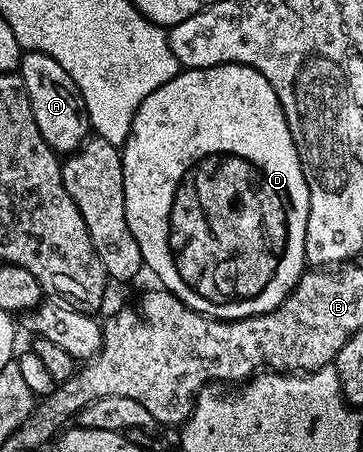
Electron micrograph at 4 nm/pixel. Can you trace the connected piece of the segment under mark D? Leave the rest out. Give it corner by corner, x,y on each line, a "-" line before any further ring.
226,63
180,70
179,74
165,81
161,89
153,89
153,93
141,101
127,139
123,142
121,154
125,177
125,217
133,237
137,237
137,245
141,245
141,257
146,270
151,270
163,282
160,283
162,290
173,292
189,309
214,319
244,319
264,315
277,309
277,305
289,297
308,266
305,257
305,225
309,221
309,185
305,181
297,145
281,109
281,101
277,101
273,85
269,85
269,81
265,81
257,69
240,63

